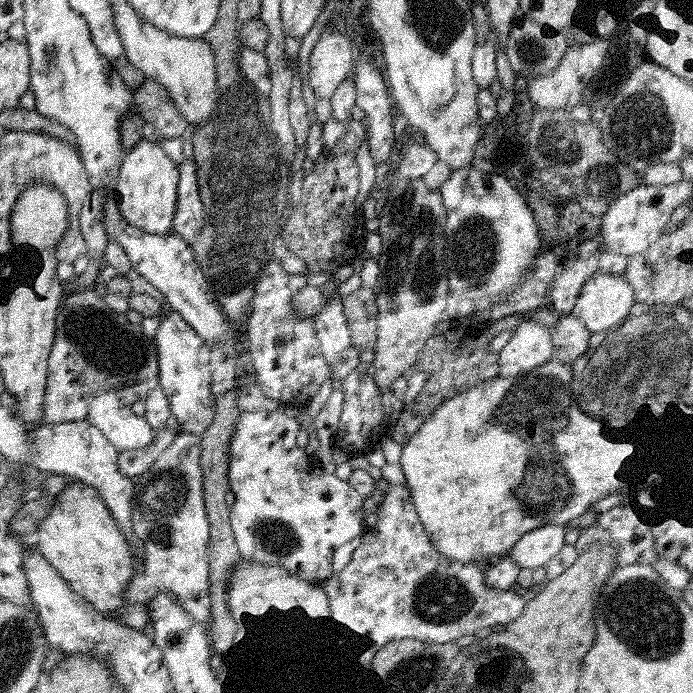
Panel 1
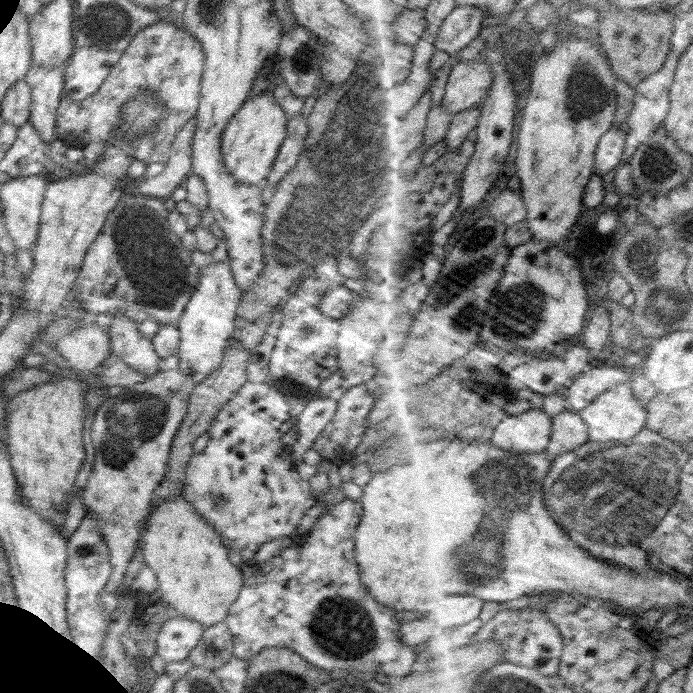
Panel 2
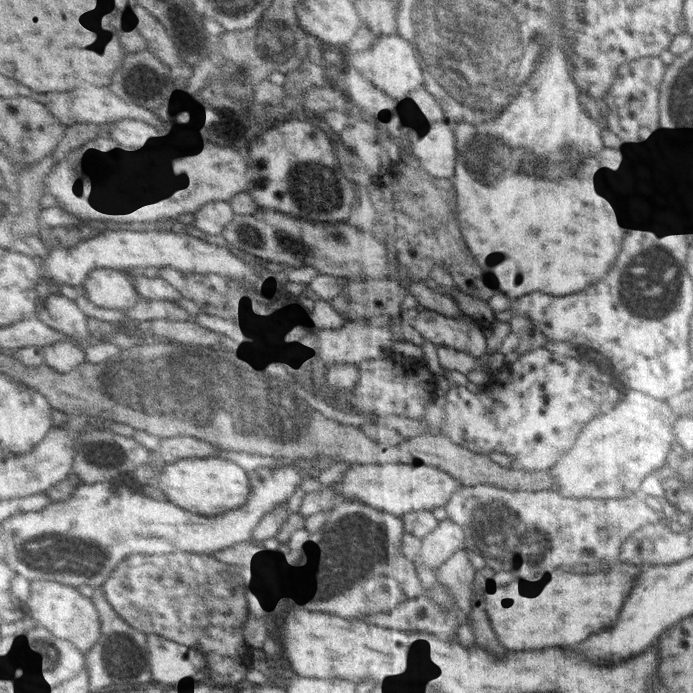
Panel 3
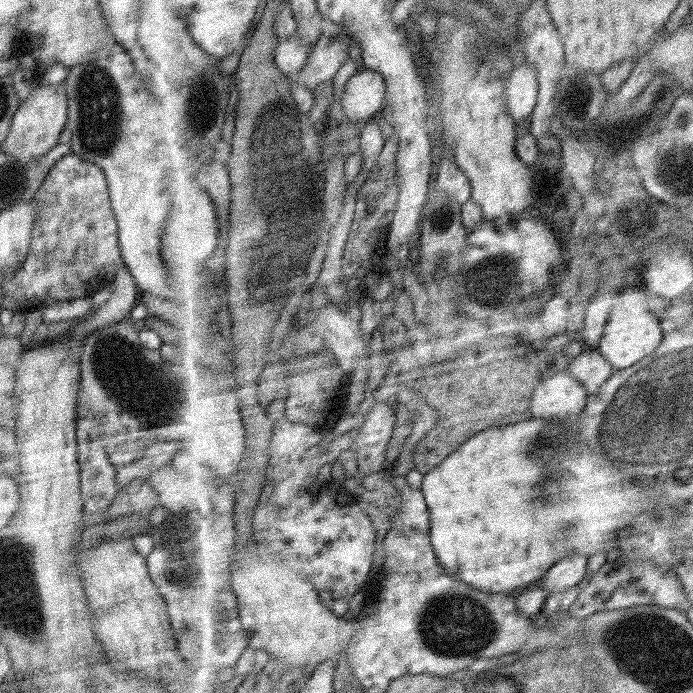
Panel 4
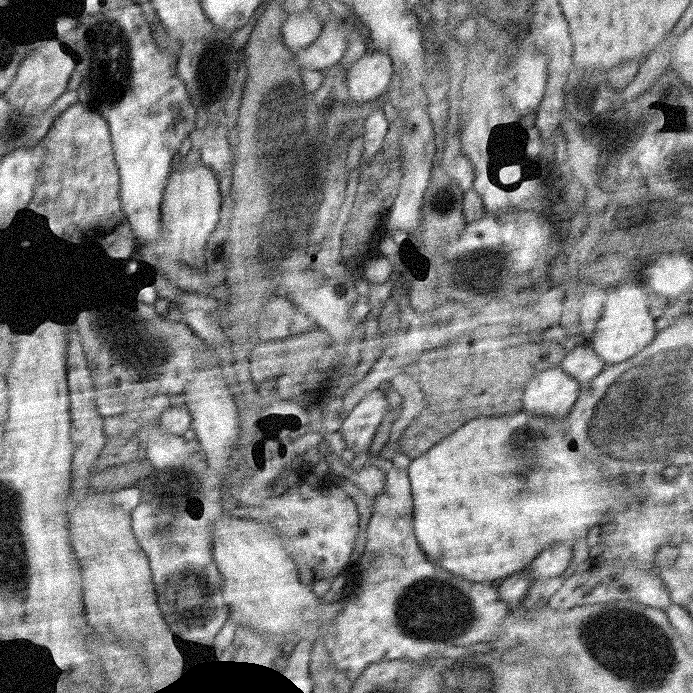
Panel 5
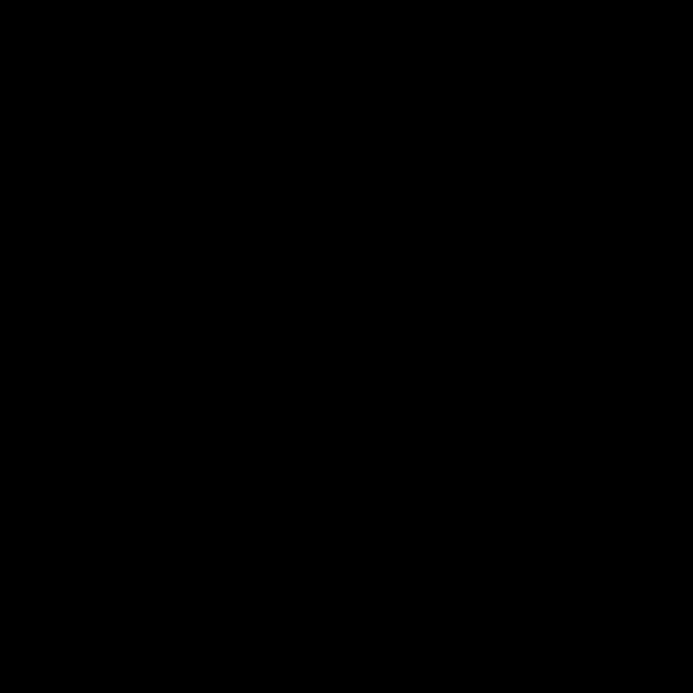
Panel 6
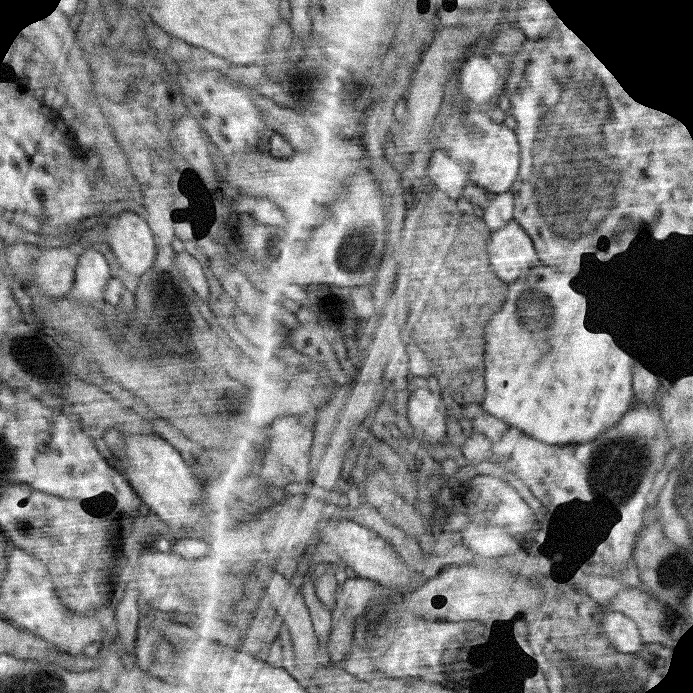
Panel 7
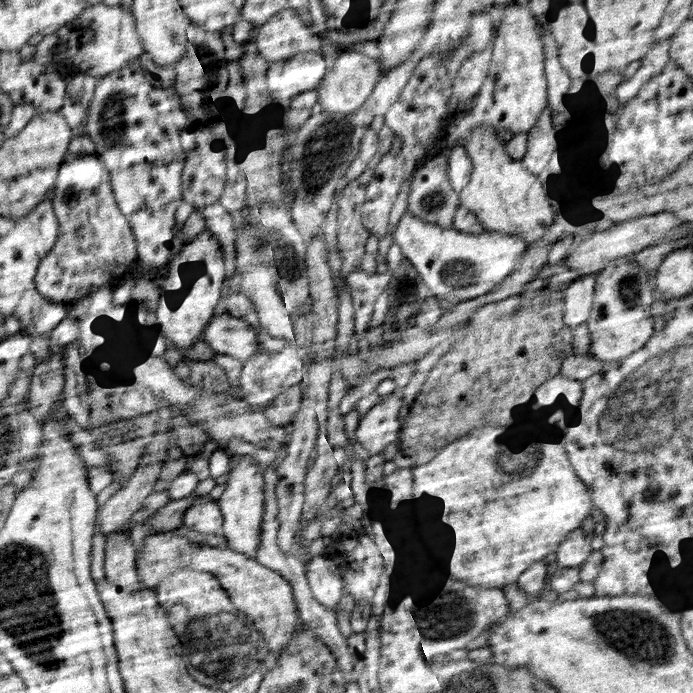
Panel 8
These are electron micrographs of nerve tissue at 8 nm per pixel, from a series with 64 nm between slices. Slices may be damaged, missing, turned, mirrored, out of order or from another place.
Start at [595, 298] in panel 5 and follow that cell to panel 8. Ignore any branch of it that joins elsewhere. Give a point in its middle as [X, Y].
[579, 297]

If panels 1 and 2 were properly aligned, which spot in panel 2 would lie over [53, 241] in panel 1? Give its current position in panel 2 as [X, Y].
[144, 140]

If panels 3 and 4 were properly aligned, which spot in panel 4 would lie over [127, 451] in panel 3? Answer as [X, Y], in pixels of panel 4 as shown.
[208, 138]

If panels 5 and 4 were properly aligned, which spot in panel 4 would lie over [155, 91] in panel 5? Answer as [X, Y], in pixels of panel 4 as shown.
[151, 137]

